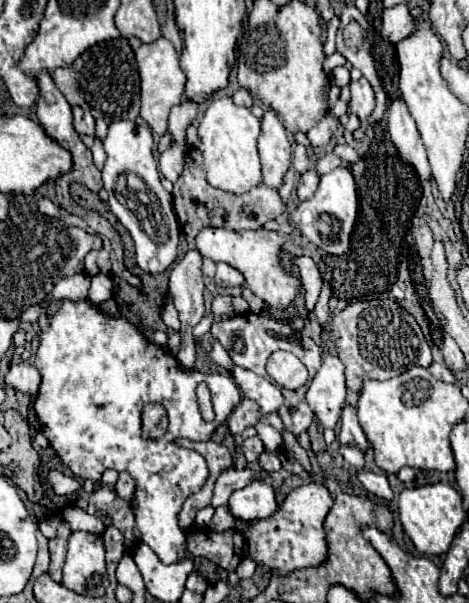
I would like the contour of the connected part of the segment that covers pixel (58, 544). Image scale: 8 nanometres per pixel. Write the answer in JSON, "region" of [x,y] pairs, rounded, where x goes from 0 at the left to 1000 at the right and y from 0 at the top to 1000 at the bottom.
{"region":[[[132,867],[124,877],[124,891],[107,897],[107,944],[102,954],[128,967],[132,964],[132,937],[141,930],[141,904],[145,904],[145,891],[149,891],[149,877],[145,867]]]}

